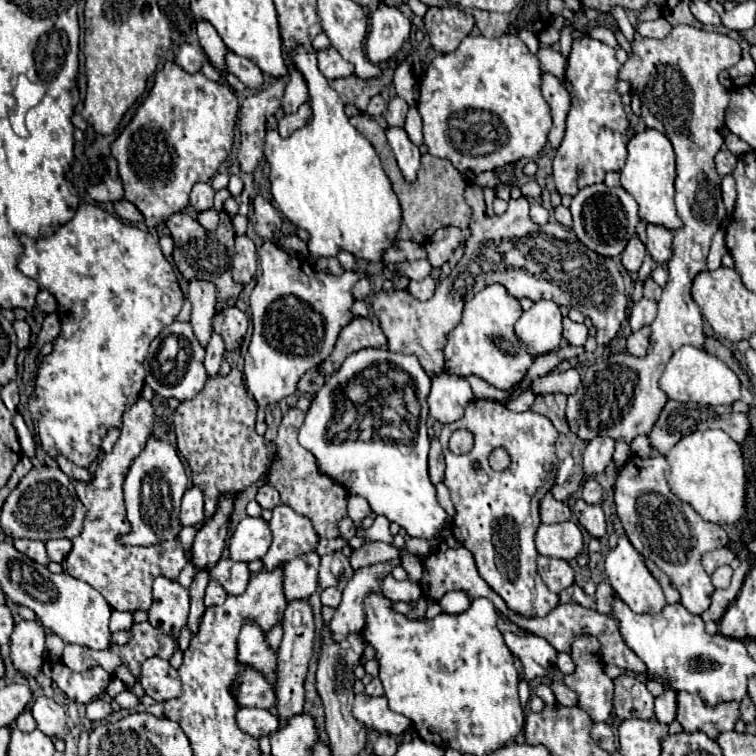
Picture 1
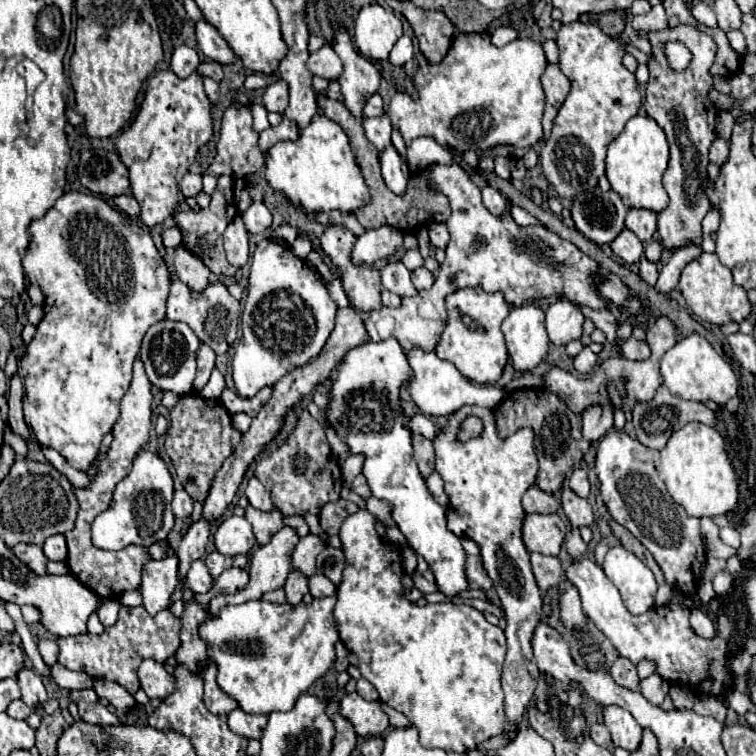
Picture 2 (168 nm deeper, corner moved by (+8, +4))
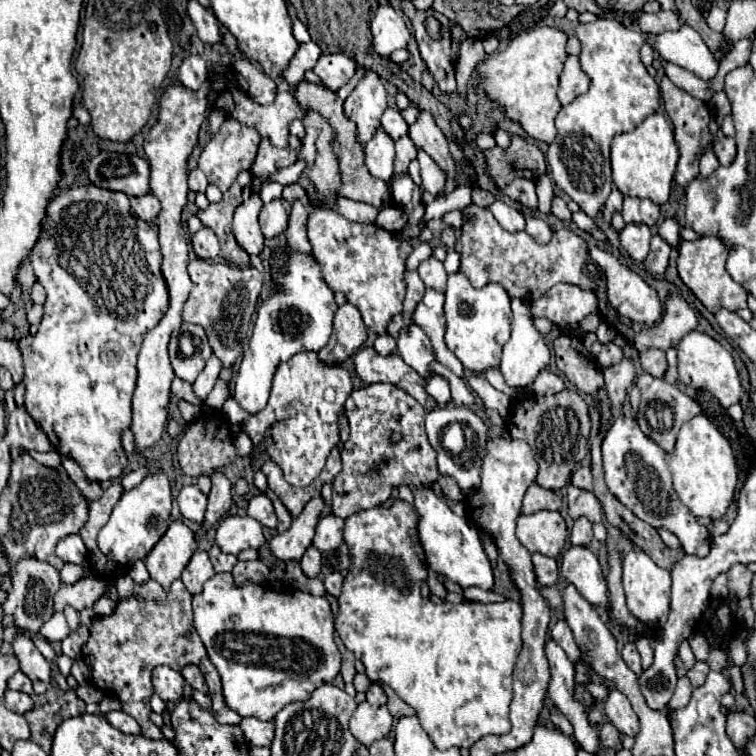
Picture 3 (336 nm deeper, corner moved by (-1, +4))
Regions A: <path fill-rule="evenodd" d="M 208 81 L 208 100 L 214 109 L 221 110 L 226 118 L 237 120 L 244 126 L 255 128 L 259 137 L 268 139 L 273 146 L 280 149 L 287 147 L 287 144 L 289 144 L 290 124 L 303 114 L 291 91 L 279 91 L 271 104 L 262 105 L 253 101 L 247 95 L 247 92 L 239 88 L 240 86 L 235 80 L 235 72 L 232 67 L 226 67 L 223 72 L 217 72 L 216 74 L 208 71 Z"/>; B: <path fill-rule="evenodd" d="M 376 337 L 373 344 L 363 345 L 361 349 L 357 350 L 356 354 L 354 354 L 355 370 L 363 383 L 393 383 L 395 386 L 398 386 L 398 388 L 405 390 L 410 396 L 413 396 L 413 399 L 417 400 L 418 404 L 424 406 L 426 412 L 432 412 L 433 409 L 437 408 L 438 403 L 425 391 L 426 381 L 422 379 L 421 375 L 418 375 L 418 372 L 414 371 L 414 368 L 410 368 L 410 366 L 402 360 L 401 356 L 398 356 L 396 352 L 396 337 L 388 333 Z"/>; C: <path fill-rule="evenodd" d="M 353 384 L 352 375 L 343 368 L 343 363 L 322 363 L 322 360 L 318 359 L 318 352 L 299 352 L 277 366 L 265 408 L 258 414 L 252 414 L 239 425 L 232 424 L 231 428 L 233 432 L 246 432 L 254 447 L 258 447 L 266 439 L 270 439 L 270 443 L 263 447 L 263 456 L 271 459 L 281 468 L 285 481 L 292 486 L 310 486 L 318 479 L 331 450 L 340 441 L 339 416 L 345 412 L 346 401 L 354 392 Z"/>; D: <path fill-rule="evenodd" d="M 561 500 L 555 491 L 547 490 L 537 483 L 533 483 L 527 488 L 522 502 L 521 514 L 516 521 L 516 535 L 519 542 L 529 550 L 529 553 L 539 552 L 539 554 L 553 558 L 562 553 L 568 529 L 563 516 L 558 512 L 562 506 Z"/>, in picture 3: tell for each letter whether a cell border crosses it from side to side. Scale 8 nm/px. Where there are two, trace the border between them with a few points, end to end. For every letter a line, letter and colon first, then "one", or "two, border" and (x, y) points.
A: one
B: two, border (373, 344), (373, 347), (382, 355), (395, 351)
C: one
D: two, border (557, 511), (543, 509), (533, 513), (521, 513)

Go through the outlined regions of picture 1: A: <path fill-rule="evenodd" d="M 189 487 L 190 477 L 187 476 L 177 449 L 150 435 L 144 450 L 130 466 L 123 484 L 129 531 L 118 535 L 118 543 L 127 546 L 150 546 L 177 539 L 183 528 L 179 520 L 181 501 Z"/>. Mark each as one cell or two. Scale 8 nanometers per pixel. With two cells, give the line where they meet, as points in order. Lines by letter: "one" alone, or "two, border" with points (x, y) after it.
A: one

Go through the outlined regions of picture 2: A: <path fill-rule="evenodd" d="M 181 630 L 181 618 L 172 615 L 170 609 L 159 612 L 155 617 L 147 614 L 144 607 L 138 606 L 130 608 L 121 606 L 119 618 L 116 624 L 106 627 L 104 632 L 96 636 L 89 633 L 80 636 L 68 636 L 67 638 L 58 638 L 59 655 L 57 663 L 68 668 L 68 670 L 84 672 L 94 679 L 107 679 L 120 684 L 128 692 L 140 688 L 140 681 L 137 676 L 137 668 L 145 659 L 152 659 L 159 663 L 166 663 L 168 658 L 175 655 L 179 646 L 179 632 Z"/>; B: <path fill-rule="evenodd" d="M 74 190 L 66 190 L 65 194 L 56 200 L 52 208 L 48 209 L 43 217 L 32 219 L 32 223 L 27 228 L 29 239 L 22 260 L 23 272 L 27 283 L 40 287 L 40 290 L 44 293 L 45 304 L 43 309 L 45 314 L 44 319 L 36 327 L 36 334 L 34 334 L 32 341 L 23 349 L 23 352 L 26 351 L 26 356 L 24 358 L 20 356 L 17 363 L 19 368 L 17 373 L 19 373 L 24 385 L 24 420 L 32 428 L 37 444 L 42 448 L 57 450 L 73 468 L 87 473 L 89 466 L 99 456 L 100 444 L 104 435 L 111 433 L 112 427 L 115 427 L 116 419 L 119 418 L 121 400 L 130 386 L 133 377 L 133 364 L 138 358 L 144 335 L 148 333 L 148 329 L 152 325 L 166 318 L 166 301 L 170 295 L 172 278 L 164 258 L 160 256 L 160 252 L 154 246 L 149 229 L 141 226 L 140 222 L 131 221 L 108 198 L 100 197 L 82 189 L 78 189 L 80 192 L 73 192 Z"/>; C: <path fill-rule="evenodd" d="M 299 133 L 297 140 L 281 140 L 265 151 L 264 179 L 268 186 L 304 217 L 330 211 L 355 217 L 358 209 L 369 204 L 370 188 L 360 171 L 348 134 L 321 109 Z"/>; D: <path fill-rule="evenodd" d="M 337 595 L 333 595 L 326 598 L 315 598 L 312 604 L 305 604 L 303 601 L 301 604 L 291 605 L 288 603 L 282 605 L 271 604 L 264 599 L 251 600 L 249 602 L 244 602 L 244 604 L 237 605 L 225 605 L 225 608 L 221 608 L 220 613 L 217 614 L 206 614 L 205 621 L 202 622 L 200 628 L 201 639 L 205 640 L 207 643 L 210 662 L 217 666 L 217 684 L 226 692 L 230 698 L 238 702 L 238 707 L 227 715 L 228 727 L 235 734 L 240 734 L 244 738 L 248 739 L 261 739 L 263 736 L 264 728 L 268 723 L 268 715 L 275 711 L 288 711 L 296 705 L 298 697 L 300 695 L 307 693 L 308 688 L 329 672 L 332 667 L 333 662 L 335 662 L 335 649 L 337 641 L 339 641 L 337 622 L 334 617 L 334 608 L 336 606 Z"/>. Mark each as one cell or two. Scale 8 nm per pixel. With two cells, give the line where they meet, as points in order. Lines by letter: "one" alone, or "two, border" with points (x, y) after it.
A: one
B: one
C: one
D: two, border (239, 707), (250, 713), (264, 713), (267, 715)

